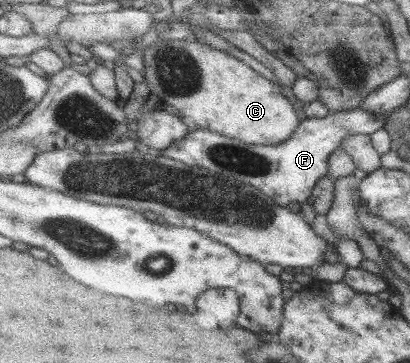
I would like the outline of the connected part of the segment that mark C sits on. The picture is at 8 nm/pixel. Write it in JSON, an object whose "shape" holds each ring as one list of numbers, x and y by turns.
{"shape":[[196,38,158,39,144,49,143,63,144,78,152,95,159,97,171,110,182,113,194,128,211,129,228,137,240,138,249,144,278,145,290,139,302,123,292,103,284,97,280,83,266,79,242,59,208,43,200,43]]}

